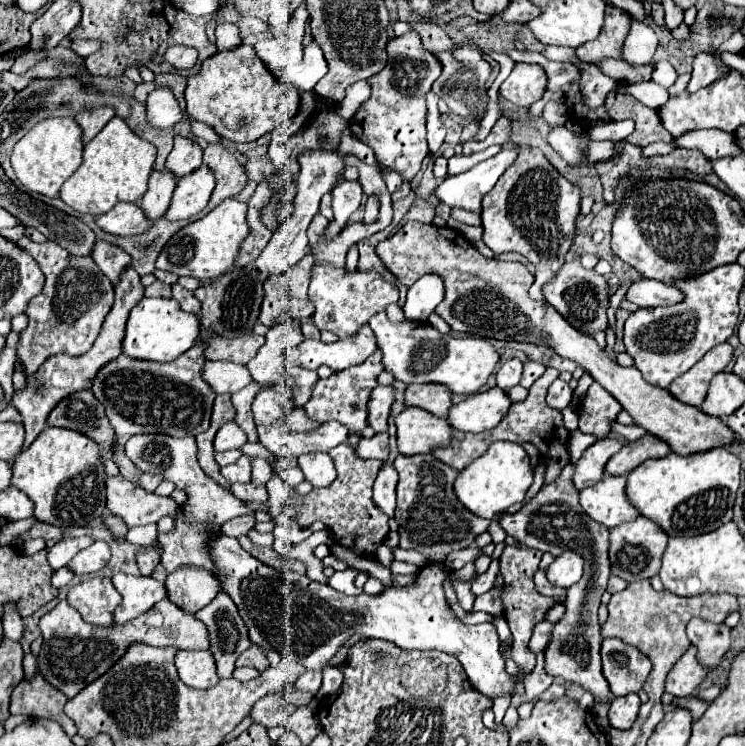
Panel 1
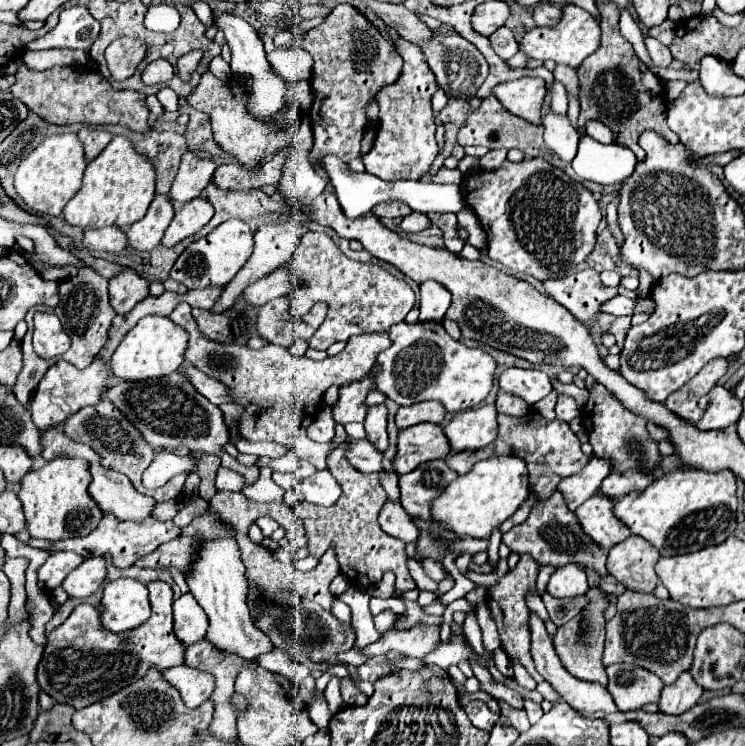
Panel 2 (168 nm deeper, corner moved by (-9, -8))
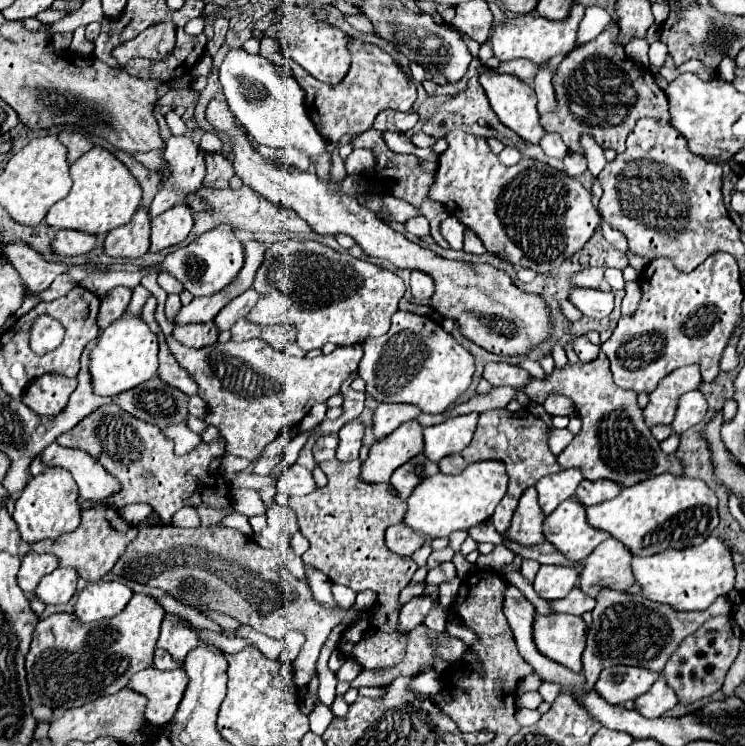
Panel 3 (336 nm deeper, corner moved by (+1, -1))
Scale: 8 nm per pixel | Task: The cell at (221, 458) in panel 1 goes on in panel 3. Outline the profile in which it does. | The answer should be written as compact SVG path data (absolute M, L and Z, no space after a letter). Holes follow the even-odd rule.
M186 424L184 426L168 426L166 430L160 430L164 434L164 438L174 442L174 450L178 456L188 454L190 450L194 450L200 444L200 436L196 432L192 432Z

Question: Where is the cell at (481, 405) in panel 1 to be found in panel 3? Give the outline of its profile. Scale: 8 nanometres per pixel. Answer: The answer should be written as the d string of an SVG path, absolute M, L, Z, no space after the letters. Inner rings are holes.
M466 414L448 418L438 426L424 428L424 454L432 462L440 462L444 456L462 452L476 430L478 414Z

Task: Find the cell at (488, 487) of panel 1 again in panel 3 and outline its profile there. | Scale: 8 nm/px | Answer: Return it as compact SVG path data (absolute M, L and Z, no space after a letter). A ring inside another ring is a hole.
M494 460L476 462L456 476L438 472L436 476L430 476L420 482L420 486L416 486L416 490L408 496L408 508L402 522L410 530L430 538L450 536L456 530L470 530L472 526L486 522L494 514L494 508L506 496L506 486L506 468L502 462Z

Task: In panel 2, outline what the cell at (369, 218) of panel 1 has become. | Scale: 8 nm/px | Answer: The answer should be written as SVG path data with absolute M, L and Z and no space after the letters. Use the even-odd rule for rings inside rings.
M412 212L403 218L400 223L400 229L404 234L418 233L431 225L429 218L420 212Z

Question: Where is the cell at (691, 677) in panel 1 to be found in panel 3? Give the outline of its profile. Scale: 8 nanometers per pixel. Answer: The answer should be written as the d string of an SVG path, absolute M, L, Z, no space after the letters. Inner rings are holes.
M660 676L646 694L634 700L634 710L646 718L658 718L658 716L664 716L676 704L678 704L676 694L666 684L666 680Z

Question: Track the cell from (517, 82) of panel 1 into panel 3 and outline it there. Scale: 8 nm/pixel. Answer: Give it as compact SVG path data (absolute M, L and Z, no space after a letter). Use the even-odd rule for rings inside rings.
M480 74L480 84L486 90L486 96L490 100L490 106L498 120L508 126L512 132L516 132L520 138L524 138L530 144L538 144L544 136L544 128L538 122L538 110L536 110L536 94L534 90L522 82L516 76L498 76L498 74Z

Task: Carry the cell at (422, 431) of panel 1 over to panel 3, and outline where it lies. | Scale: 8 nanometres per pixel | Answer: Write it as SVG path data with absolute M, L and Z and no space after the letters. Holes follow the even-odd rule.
M414 420L404 422L398 430L394 430L390 436L378 440L372 448L368 458L362 462L360 480L368 484L388 482L392 472L420 454L424 448L422 438L422 426Z

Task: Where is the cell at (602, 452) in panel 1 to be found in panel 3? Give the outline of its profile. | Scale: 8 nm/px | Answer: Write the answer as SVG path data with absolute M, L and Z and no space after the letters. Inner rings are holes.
M576 468L544 476L540 482L536 482L534 488L538 492L538 502L544 516L552 514L558 504L572 498L580 482L582 482L582 474Z

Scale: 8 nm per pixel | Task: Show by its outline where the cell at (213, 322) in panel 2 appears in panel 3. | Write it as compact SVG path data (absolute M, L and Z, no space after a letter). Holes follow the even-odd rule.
M206 322L206 324L188 324L188 326L176 326L172 336L188 346L188 348L206 348L212 346L218 340L218 328L214 326L214 322Z

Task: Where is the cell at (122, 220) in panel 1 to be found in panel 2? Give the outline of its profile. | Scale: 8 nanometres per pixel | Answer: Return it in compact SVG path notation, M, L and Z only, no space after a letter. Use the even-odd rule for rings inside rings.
M114 225L106 229L86 229L84 231L84 245L90 251L110 251L120 253L126 249L126 233Z

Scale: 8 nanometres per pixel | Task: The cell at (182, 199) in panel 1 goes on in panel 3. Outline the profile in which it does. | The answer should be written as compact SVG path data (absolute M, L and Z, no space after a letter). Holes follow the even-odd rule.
M176 204L164 214L152 220L150 252L160 252L164 248L180 244L192 230L192 210L186 204Z

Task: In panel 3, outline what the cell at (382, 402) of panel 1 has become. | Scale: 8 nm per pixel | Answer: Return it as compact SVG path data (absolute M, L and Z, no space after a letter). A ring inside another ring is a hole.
M352 420L340 430L340 444L336 450L338 462L350 462L358 458L362 446L362 434L364 434L364 424L360 420Z

